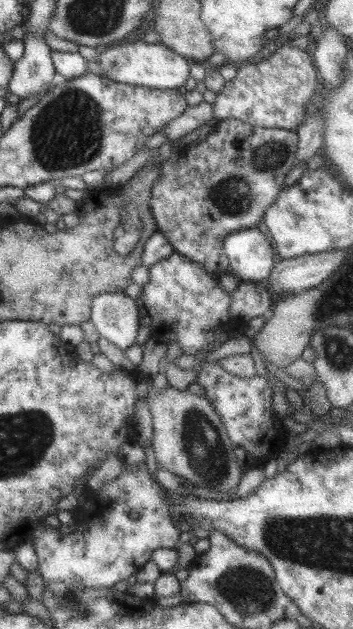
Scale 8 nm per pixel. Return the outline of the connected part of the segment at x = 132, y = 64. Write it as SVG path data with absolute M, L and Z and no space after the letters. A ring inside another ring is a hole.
M143 40L126 41L117 47L109 48L87 61L87 71L116 80L117 82L139 85L156 90L179 88L190 77L192 61L178 55L160 42L145 43Z

